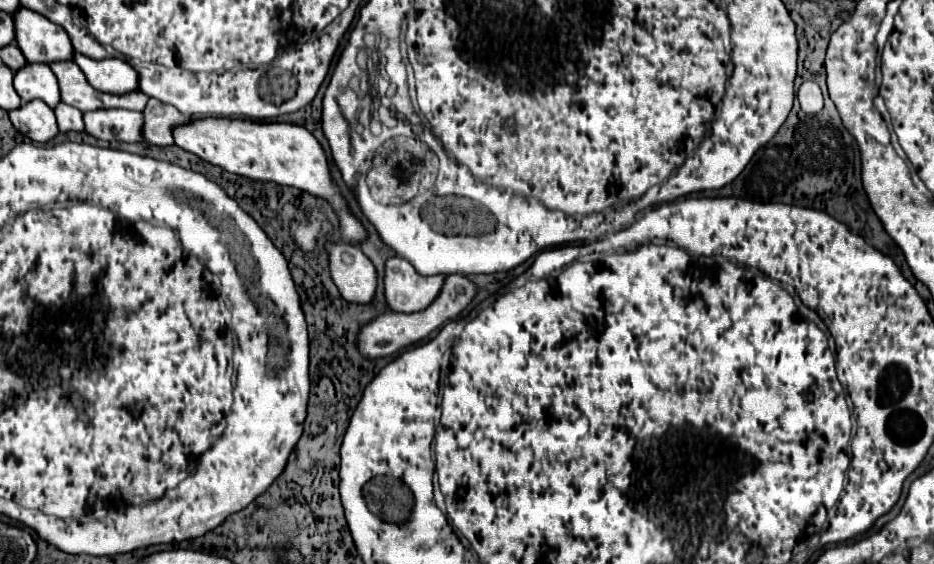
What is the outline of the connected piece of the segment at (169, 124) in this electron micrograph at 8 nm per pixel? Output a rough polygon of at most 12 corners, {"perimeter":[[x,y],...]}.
{"perimeter":[[151,98],[143,136],[149,144],[171,146],[173,130],[189,124],[177,108]]}

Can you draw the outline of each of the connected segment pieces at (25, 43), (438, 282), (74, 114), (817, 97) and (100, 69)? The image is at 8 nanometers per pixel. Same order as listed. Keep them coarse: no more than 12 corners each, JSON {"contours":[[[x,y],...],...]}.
{"contours":[[[19,8],[17,44],[29,64],[73,60],[61,26]],[[405,258],[385,268],[395,312],[421,312],[439,296],[445,274],[421,276]],[[61,102],[55,108],[61,132],[83,132],[83,114]],[[803,82],[797,92],[801,110],[817,114],[823,94],[815,82]],[[75,54],[89,84],[107,94],[139,90],[129,62]]]}

